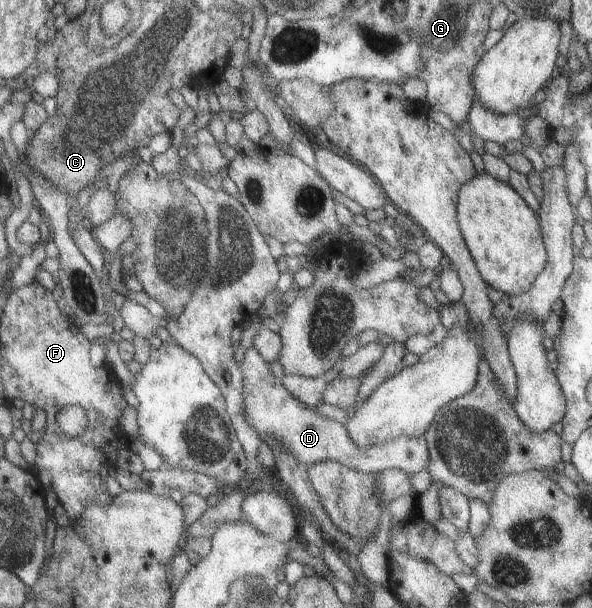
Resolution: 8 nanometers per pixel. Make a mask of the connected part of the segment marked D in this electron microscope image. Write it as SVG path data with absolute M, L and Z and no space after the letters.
M256 346L246 349L239 365L244 383L244 416L268 447L280 442L286 452L292 452L308 466L331 459L364 474L376 474L385 469L406 470L412 474L426 470L429 466L430 452L422 436L402 436L387 444L362 448L352 440L344 423L321 416L316 408L308 408L304 402L300 402L286 388L282 378L272 374L269 365Z

